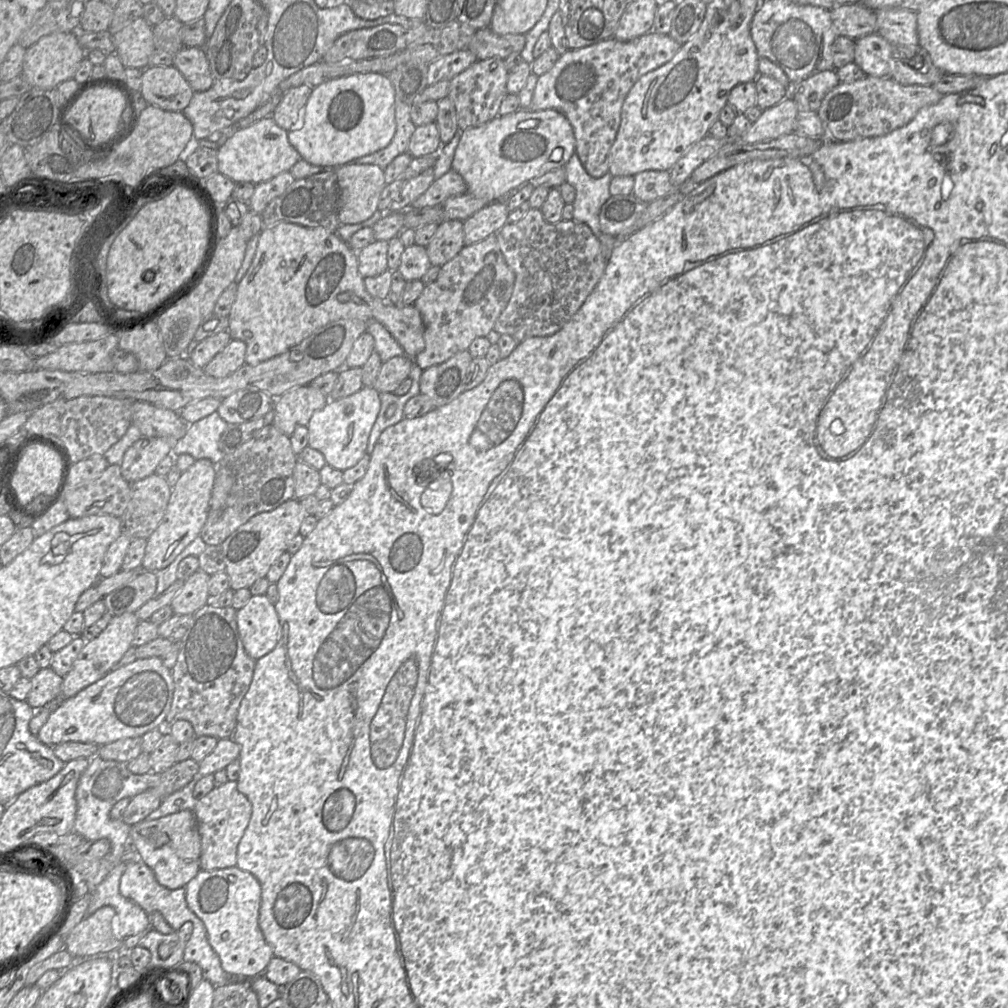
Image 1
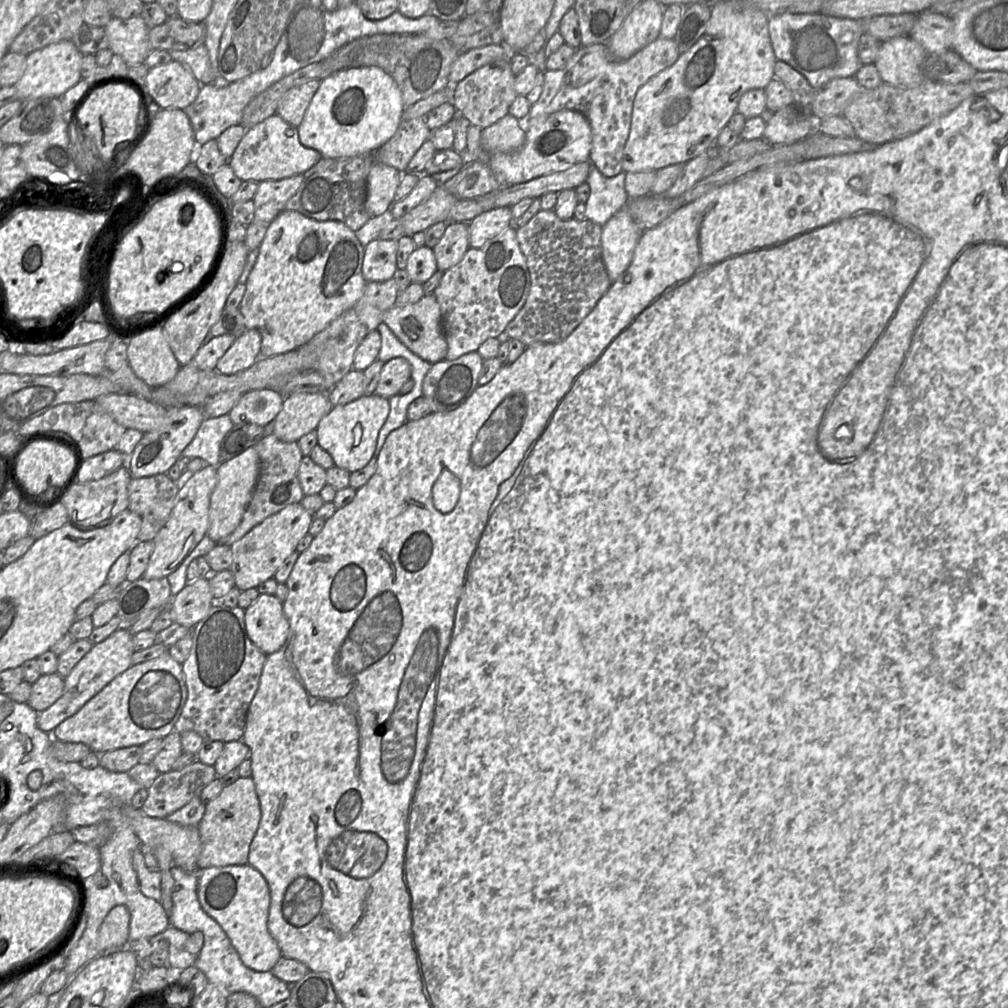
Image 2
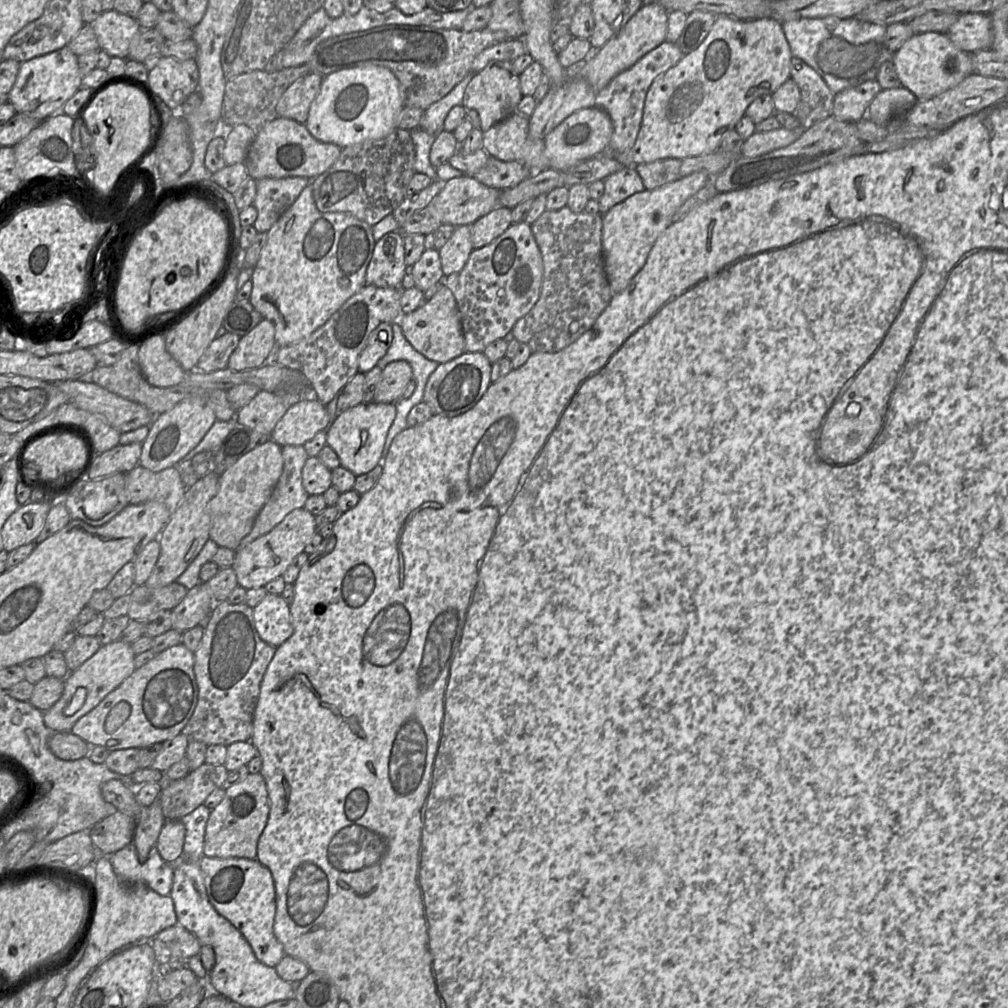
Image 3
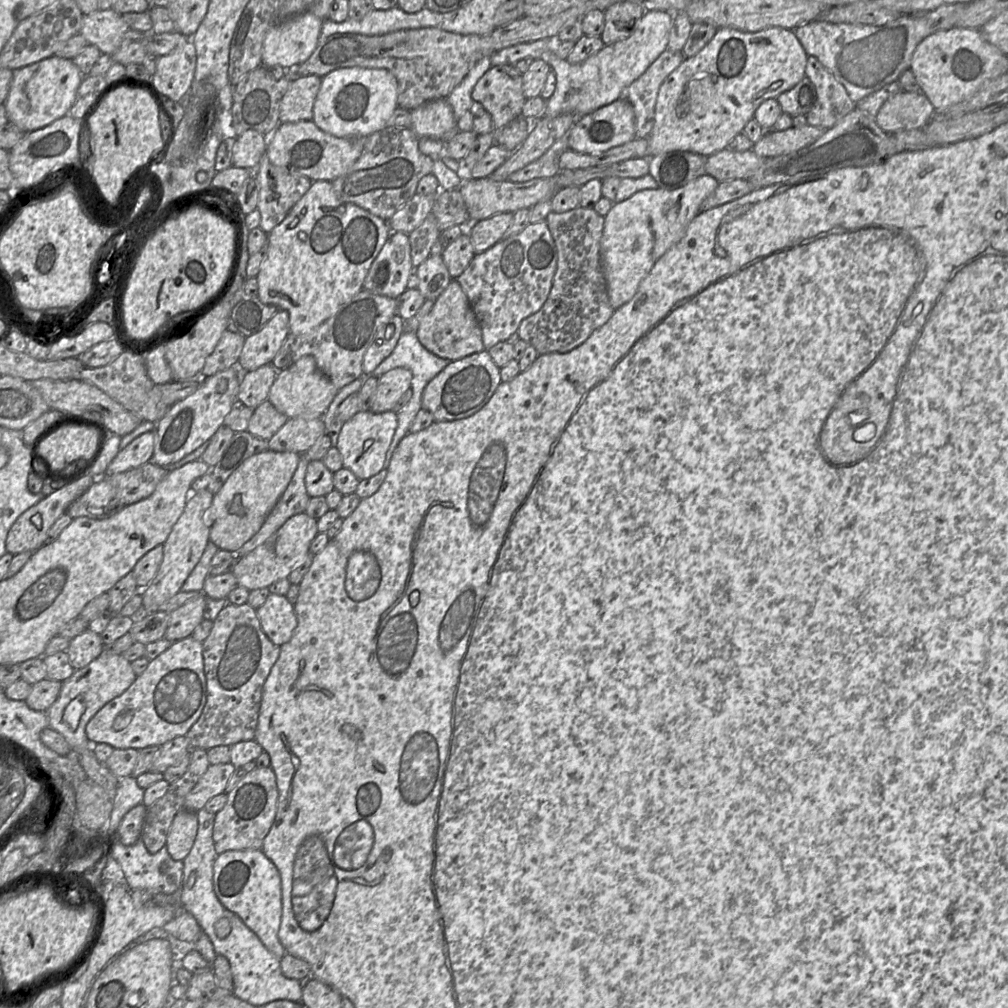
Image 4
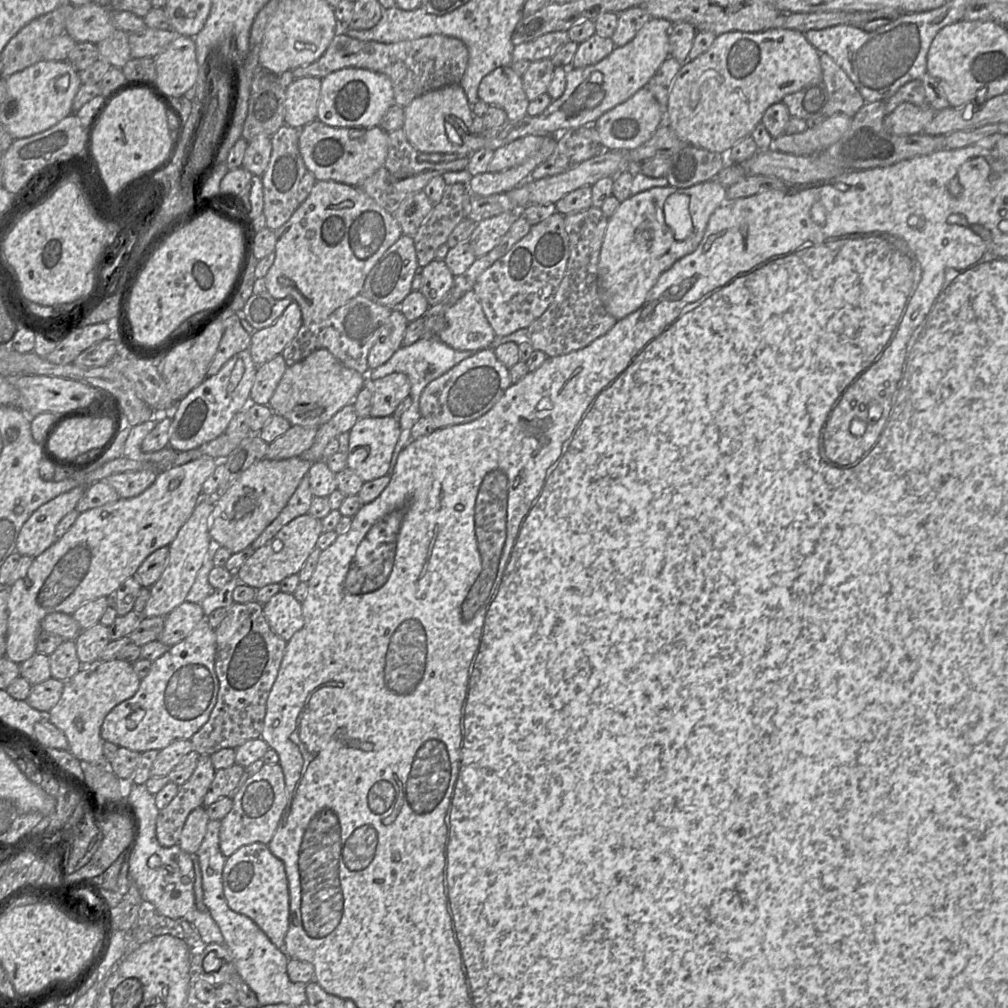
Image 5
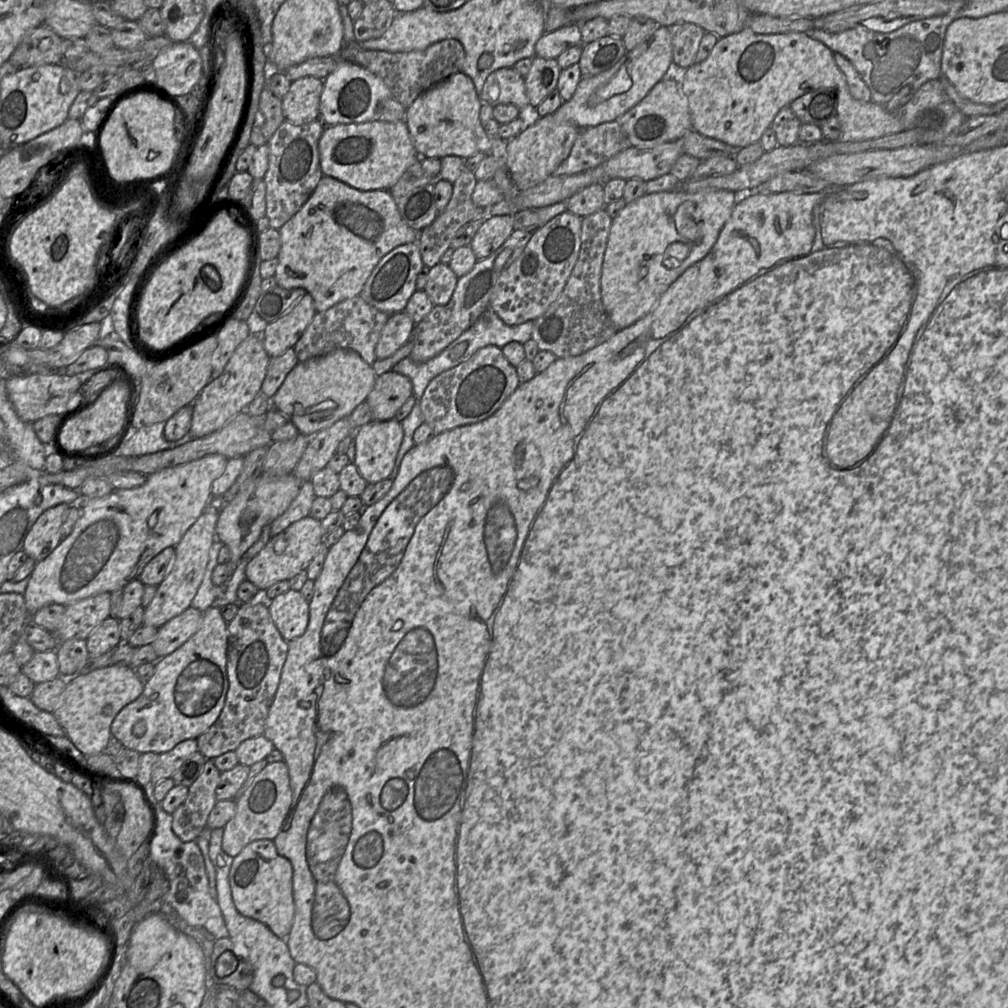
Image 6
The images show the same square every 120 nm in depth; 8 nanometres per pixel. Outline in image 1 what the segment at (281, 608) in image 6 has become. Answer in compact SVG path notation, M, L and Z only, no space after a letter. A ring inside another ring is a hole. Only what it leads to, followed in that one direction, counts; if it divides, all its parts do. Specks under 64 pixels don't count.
M252 595L247 604L237 610L237 627L246 653L254 660L270 653L281 637L281 624L276 607L266 595Z

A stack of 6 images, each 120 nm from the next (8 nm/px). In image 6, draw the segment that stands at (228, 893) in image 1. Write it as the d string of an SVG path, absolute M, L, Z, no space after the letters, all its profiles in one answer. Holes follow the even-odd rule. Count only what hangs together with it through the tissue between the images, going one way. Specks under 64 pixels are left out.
M272 840L253 841L233 858L229 883L240 914L265 924L277 937L287 938L295 914L293 868L290 861L278 853Z

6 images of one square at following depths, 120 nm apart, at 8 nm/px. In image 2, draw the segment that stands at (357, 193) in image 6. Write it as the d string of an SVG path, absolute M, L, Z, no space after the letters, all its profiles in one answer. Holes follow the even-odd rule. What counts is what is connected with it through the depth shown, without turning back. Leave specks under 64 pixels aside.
M284 210L269 224L258 249L259 255L245 283L246 291L239 309L246 329L256 329L261 334L262 358L284 354L306 344L364 294L367 283L362 274L365 247L355 231L341 222L320 222L299 212Z

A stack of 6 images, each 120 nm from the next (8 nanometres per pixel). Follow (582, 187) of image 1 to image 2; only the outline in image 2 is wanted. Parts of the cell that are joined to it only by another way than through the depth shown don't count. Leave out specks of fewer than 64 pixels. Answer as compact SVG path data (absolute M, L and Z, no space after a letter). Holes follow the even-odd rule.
M592 164L586 183L590 187L590 195L585 203L585 217L601 227L623 209L630 198L625 190L626 172L613 177L605 177Z

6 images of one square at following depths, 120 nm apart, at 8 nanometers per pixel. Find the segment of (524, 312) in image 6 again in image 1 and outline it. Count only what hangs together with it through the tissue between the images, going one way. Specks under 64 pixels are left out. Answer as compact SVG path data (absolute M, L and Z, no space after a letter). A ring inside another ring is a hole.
M490 235L476 244L464 246L453 259L441 267L437 279L424 287L414 303L424 323L425 341L423 351L414 357L414 362L422 370L426 370L433 365L445 362L461 351L468 350L475 338L486 337L493 330L497 318L507 306L514 283L515 274L505 261L496 235Z

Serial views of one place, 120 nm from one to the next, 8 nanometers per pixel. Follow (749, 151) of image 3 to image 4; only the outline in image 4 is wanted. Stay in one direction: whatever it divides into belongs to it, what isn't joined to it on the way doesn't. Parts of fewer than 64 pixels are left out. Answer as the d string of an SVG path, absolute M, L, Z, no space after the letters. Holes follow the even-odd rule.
M805 125L784 131L765 131L752 151L761 158L776 157L798 151L819 139L827 129Z

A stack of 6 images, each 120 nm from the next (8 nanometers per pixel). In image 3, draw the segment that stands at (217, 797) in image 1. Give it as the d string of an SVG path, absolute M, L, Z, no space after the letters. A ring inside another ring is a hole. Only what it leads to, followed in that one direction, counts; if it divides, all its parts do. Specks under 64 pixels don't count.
M249 774L242 782L228 789L222 801L210 812L204 837L204 855L210 858L247 858L256 859L257 844L269 816L269 800L266 783L263 776Z

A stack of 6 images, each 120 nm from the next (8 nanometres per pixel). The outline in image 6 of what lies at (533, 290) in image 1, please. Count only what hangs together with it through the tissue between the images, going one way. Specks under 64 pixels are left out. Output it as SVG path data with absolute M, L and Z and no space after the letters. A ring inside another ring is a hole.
M604 209L582 218L581 249L578 260L560 296L542 316L534 321L531 339L537 343L540 350L549 351L557 358L578 356L606 342L618 332L604 309L600 288L603 258L611 225L612 218Z

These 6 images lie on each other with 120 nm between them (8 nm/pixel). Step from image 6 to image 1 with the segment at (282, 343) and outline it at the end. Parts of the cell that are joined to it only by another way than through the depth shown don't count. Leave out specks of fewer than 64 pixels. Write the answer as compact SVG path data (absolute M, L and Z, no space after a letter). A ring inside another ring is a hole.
M231 340L203 368L204 372L214 378L224 378L245 364L246 344L241 340Z

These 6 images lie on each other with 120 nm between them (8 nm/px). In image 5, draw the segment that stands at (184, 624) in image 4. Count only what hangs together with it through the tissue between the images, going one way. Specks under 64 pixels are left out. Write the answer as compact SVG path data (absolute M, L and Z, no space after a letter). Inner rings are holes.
M184 601L164 618L164 628L158 640L168 647L186 638L205 619L201 604Z

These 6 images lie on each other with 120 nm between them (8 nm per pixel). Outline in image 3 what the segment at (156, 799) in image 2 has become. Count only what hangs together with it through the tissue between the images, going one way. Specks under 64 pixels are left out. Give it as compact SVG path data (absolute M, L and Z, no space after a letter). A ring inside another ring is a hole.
M204 763L180 779L163 783L159 802L167 821L180 820L203 805L209 794L223 787L228 770L224 765Z

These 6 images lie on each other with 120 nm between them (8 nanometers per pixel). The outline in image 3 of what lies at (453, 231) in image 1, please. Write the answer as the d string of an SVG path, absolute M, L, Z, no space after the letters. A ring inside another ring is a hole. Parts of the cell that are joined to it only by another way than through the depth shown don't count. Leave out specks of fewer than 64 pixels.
M457 226L450 239L438 250L443 274L447 277L460 271L465 266L473 249L471 226Z

